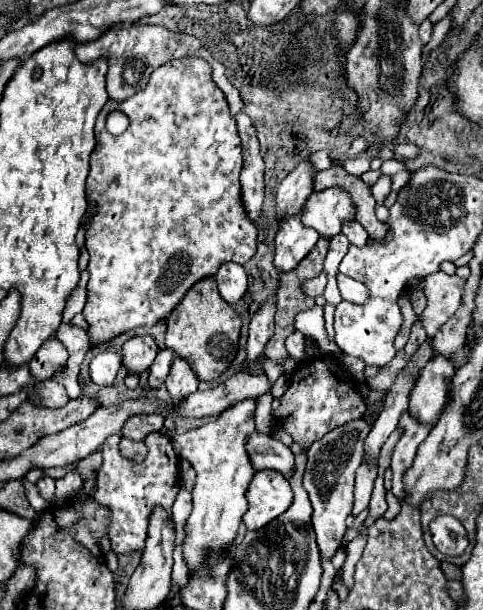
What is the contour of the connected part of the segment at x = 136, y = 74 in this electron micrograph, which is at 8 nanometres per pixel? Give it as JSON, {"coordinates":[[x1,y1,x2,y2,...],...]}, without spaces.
{"coordinates":[[120,23,110,27,100,39,90,43,78,45,78,57,82,63,92,63,96,57,106,55,110,59,110,67,106,73,106,91,110,99,124,101,132,97,140,87,144,87,150,79,150,75,164,63,172,59,180,59,184,55,198,55,204,59,210,59,210,51,204,49,202,41,194,35,170,31,162,25,142,25,142,23]]}

